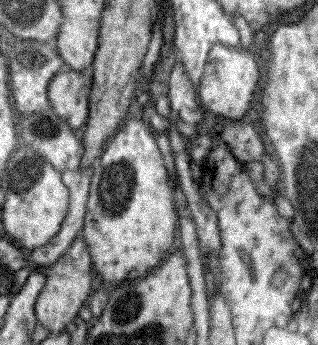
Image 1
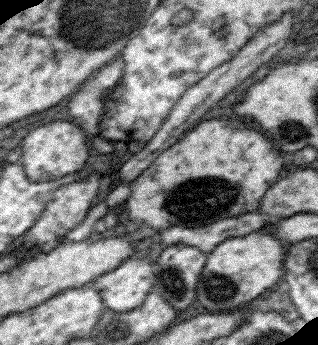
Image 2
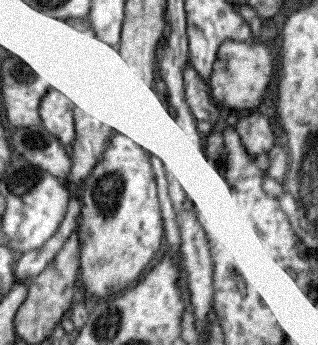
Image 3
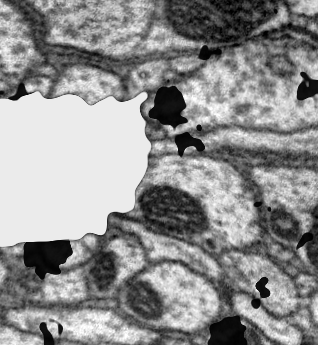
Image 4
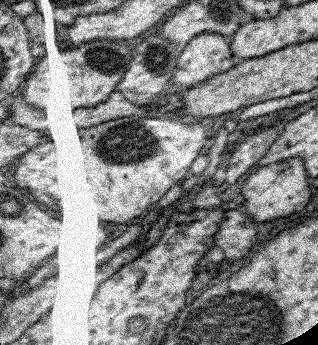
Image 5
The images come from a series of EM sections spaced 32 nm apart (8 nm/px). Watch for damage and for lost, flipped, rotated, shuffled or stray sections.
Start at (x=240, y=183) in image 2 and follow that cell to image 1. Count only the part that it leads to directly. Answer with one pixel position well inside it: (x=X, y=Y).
(x=130, y=224)

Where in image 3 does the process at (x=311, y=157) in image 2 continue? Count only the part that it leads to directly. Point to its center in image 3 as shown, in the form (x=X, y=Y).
(x=79, y=314)

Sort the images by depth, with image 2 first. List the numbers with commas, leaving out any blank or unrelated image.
2, 4, 5, 1, 3

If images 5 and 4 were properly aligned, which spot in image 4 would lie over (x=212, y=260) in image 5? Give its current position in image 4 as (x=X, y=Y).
(x=176, y=71)

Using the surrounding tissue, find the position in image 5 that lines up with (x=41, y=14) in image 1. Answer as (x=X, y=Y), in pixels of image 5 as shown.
(x=265, y=1)

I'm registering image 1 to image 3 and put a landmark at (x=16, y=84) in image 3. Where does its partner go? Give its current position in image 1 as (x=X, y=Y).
(x=22, y=69)

